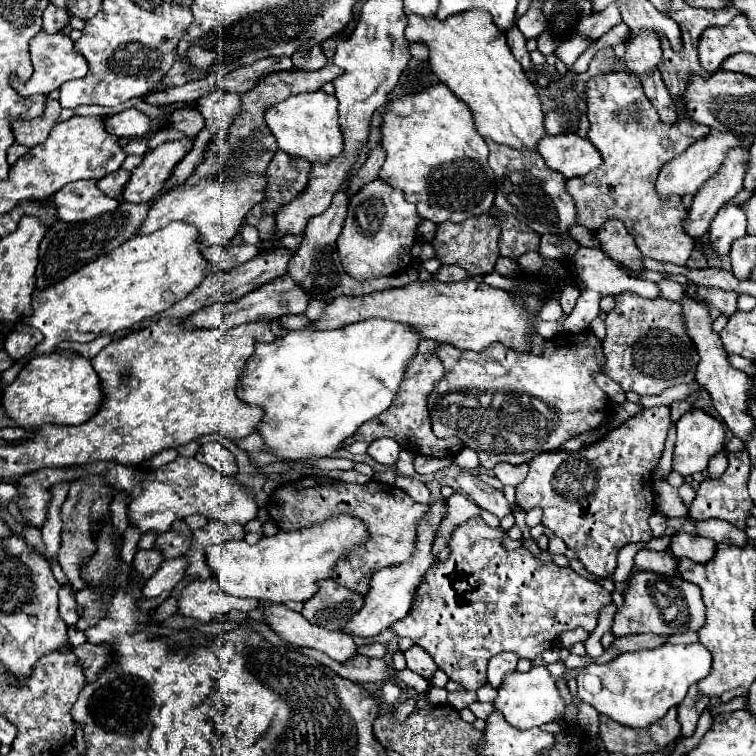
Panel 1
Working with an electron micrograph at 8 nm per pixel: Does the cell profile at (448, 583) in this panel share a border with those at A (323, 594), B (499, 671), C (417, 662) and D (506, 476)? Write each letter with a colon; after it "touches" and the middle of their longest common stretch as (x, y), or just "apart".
A: apart
B: touches (496, 655)
C: touches (427, 653)
D: apart

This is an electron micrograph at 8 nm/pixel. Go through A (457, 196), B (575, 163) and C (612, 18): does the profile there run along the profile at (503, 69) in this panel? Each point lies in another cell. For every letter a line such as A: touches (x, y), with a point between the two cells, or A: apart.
A: touches (466, 108)
B: touches (539, 141)
C: apart

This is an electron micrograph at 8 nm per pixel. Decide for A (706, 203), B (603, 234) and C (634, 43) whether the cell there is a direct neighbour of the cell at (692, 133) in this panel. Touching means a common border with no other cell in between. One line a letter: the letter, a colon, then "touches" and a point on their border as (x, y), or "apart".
A: touches (683, 227)
B: touches (627, 231)
C: touches (633, 73)

